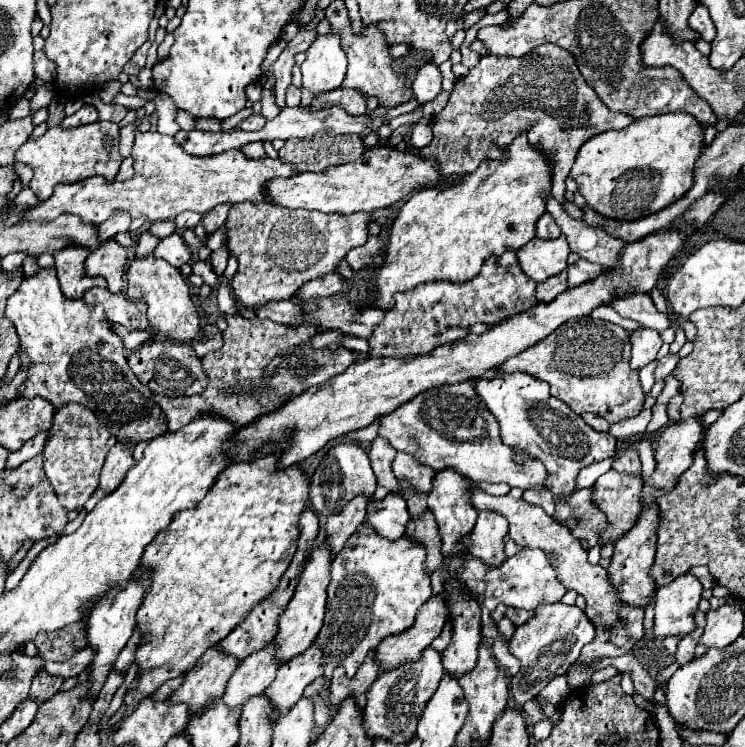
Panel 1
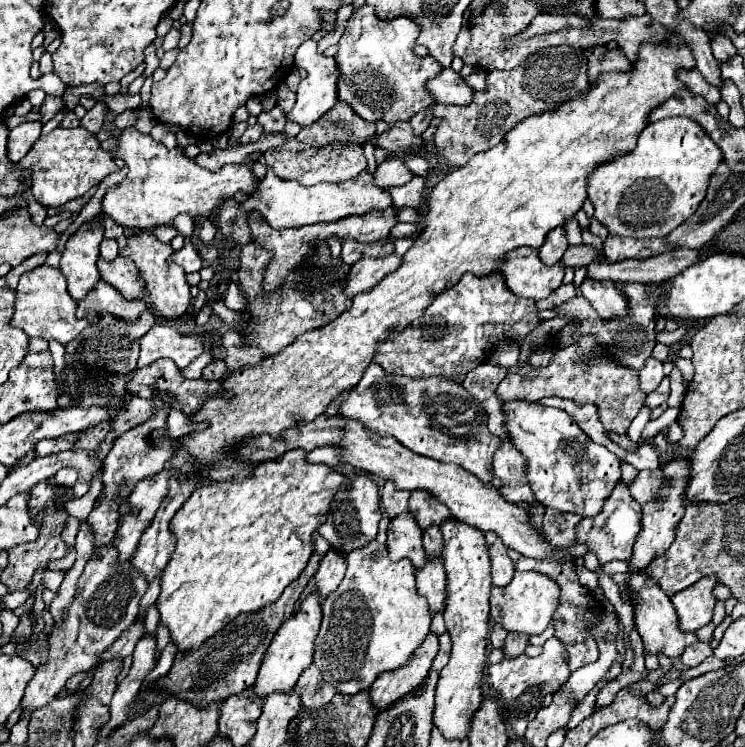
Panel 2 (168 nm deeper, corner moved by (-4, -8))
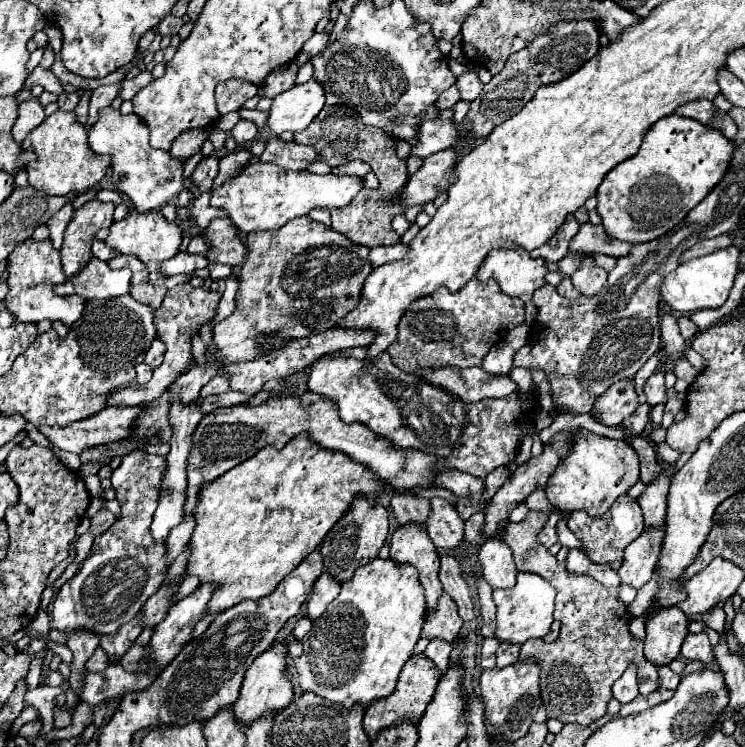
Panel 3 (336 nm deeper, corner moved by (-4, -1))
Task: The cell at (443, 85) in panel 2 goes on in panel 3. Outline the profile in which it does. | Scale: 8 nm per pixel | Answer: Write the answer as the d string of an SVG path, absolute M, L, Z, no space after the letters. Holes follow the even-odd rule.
M471 71L471 73L465 73L465 75L461 75L461 77L457 79L457 87L459 87L459 91L461 91L461 97L463 97L463 99L473 101L473 99L477 99L477 95L481 93L483 83L479 81L477 73L475 73L475 71Z

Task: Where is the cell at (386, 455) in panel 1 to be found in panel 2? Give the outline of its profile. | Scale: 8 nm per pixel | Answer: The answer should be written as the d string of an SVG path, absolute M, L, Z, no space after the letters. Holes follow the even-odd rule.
M391 480L385 482L385 488L383 488L383 492L381 492L381 502L383 502L385 512L387 512L391 518L395 518L397 514L403 514L403 512L409 510L409 508L407 508L407 500L409 500L409 492L397 490Z

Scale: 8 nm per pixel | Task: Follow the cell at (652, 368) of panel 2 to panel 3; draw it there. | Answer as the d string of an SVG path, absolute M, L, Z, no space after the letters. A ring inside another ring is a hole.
M657 371L655 375L651 375L647 379L647 385L645 385L645 395L647 395L647 403L651 407L659 405L659 403L667 403L667 393L665 393L665 379L663 379L663 373Z

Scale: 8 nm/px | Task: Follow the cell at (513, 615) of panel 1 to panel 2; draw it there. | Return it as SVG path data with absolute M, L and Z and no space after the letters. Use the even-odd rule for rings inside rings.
M509 632L507 636L507 642L503 646L507 658L513 658L513 656L519 656L525 652L525 648L529 646L529 638L527 634L519 634L519 632Z

